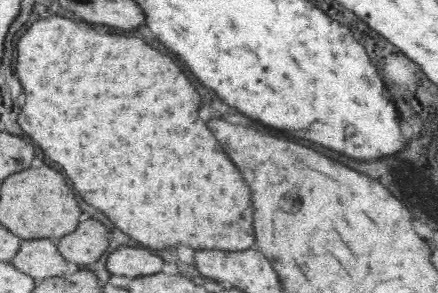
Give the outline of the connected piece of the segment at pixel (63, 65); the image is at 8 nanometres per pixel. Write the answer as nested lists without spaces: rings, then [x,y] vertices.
[[[50,16],[34,22],[18,40],[18,56],[16,56],[16,74],[22,82],[22,88],[26,92],[26,104],[22,100],[22,108],[19,113],[18,123],[22,130],[40,146],[48,158],[56,160],[56,164],[62,166],[64,174],[70,178],[72,186],[78,190],[84,202],[104,212],[116,228],[128,236],[131,240],[150,246],[150,248],[172,248],[178,242],[188,244],[194,250],[200,248],[218,248],[218,250],[246,250],[254,244],[254,230],[252,230],[252,202],[250,202],[250,190],[232,160],[224,154],[224,148],[220,142],[216,142],[214,134],[208,130],[206,122],[200,120],[200,94],[192,86],[192,82],[186,78],[186,74],[176,66],[176,62],[154,50],[150,44],[146,44],[142,38],[128,38],[128,36],[114,36],[114,34],[102,34],[94,30],[86,22],[74,22],[60,16]]]

